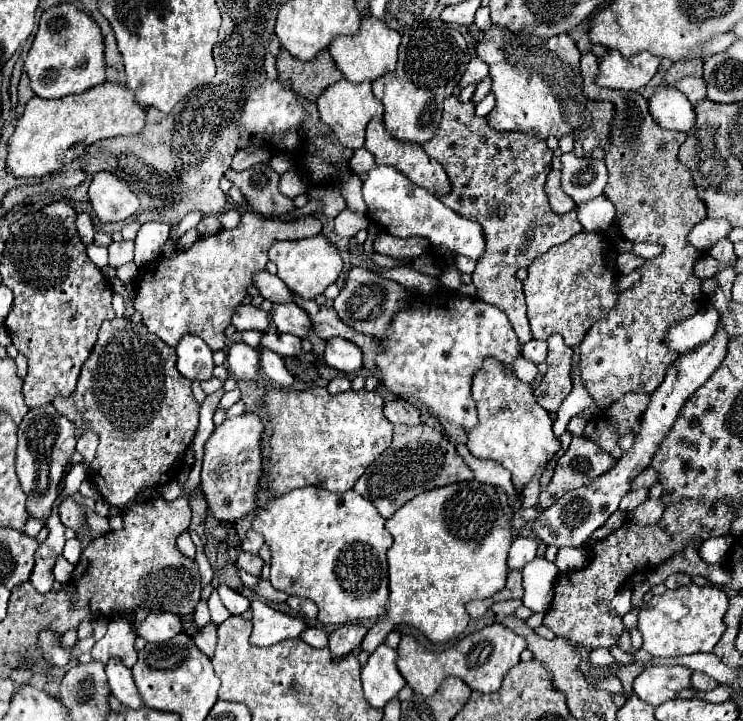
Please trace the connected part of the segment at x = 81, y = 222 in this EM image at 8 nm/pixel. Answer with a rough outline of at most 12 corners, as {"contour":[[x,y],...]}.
{"contour":[[89,213],[77,215],[75,227],[85,245],[93,243],[95,225]]}

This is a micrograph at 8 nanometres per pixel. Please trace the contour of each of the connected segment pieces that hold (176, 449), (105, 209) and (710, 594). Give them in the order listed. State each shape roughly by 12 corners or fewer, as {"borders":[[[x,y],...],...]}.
{"borders":[[[103,321],[53,407],[99,435],[121,511],[175,479],[199,423],[175,349]],[[101,171],[89,201],[101,223],[119,223],[139,211],[125,181]],[[695,583],[639,611],[653,657],[711,653],[727,593]]]}

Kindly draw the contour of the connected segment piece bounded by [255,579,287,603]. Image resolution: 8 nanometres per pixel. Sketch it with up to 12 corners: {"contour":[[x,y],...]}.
{"contour":[[259,581],[255,593],[265,601],[285,603],[287,595],[269,581]]}

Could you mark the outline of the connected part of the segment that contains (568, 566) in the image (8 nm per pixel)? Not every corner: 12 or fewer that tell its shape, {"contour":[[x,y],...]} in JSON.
{"contour":[[561,547],[555,557],[559,571],[585,565],[585,547]]}

